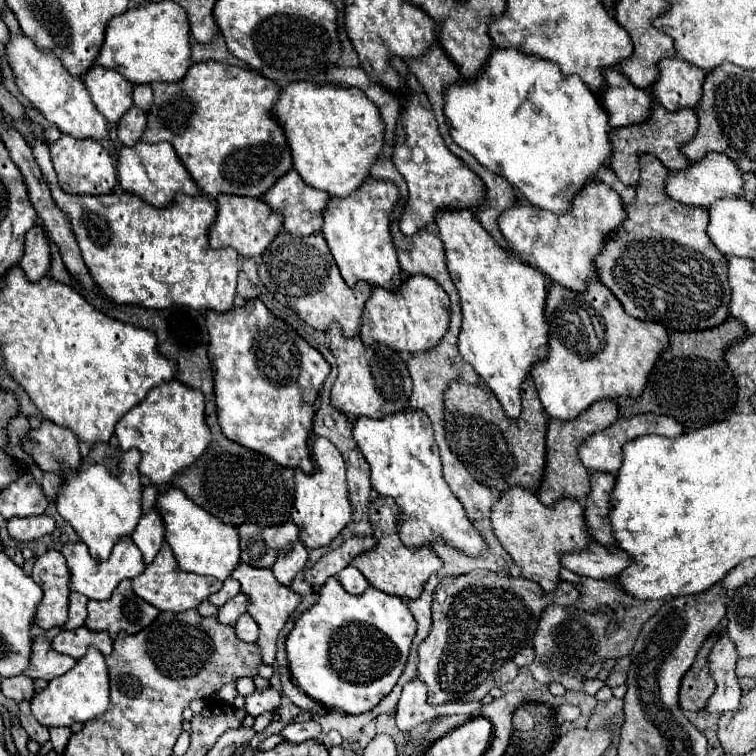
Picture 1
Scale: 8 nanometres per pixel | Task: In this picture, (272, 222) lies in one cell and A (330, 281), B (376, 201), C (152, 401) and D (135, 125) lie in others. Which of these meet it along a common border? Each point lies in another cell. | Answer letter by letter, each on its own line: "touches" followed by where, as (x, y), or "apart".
A: touches (270, 244)
B: apart
C: apart
D: apart

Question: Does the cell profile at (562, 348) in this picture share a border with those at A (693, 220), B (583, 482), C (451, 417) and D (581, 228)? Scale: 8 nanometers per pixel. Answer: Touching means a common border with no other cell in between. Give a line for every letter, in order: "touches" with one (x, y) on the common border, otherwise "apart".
A: touches (625, 311)
B: touches (581, 412)
C: touches (538, 396)
D: touches (572, 288)

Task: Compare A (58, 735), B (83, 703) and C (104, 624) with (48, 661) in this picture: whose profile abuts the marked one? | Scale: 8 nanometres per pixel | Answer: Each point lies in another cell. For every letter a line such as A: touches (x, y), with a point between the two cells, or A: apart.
A: apart
B: touches (64, 672)
C: apart

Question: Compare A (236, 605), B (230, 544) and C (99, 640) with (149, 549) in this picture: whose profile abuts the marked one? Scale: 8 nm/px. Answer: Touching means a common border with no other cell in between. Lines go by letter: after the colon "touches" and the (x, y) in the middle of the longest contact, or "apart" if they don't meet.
A: apart
B: touches (162, 522)
C: apart

